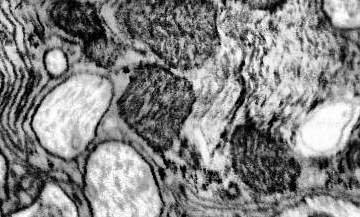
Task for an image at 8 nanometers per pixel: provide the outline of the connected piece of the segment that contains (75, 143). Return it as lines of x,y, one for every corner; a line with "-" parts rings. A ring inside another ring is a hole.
76,73
70,75
66,81
62,81
58,87
54,87
38,105
34,119
32,119
32,129
40,141
40,145
66,161
76,159
86,151
86,147
92,143
96,135
96,127
104,113
108,111
112,101
112,81
94,75
94,73

